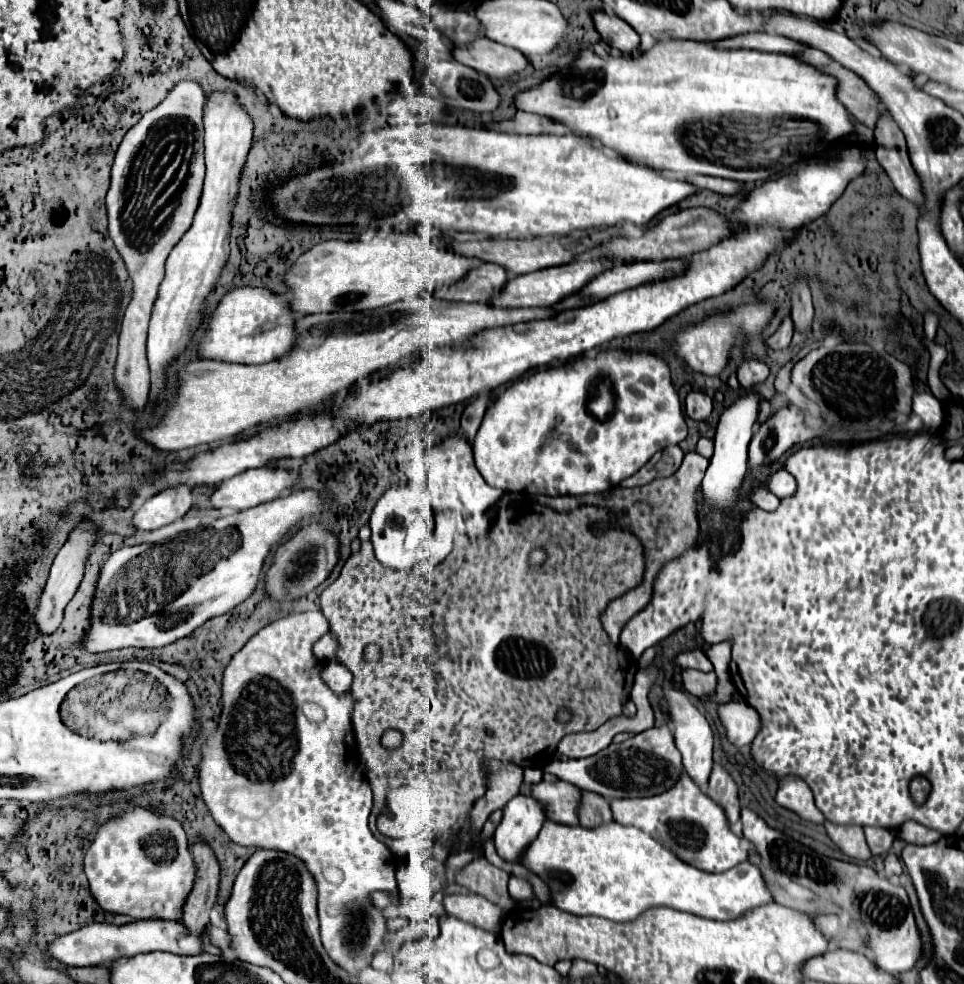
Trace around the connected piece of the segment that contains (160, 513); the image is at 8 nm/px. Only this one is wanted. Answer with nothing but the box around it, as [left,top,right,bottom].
[133,485,193,531]

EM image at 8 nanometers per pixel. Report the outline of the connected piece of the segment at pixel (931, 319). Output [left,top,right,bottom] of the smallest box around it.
[923,313,939,341]

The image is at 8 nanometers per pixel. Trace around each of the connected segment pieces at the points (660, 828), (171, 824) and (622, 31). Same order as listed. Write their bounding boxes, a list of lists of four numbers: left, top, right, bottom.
[[611,775,749,873],[85,807,195,919],[593,11,639,55]]

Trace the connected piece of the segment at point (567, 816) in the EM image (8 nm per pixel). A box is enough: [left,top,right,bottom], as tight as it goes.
[529,781,583,825]

